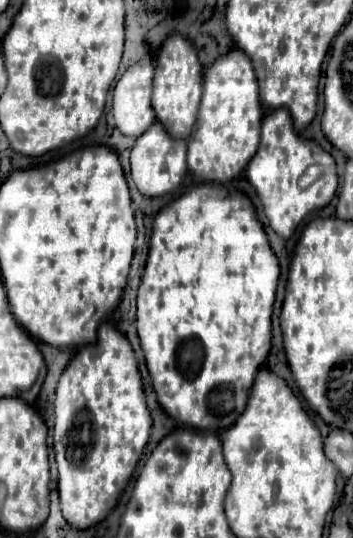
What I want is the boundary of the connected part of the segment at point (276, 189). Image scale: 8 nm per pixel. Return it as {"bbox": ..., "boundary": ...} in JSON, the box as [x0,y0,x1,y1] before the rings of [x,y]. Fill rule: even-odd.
{"bbox":[245,107,337,239],"boundary":[[[279,107],[263,117],[259,151],[253,155],[251,163],[247,163],[245,175],[261,199],[263,211],[265,211],[273,231],[277,235],[289,239],[291,233],[295,231],[295,227],[303,221],[303,217],[307,213],[327,205],[333,199],[335,189],[337,189],[335,171],[337,171],[335,159],[331,157],[331,153],[325,153],[325,149],[317,141],[301,137],[293,127],[293,119],[291,119],[289,111],[285,107]],[[309,165],[317,165],[321,177],[317,177],[317,181],[309,189],[299,189],[297,179],[303,173],[303,169]]]}

